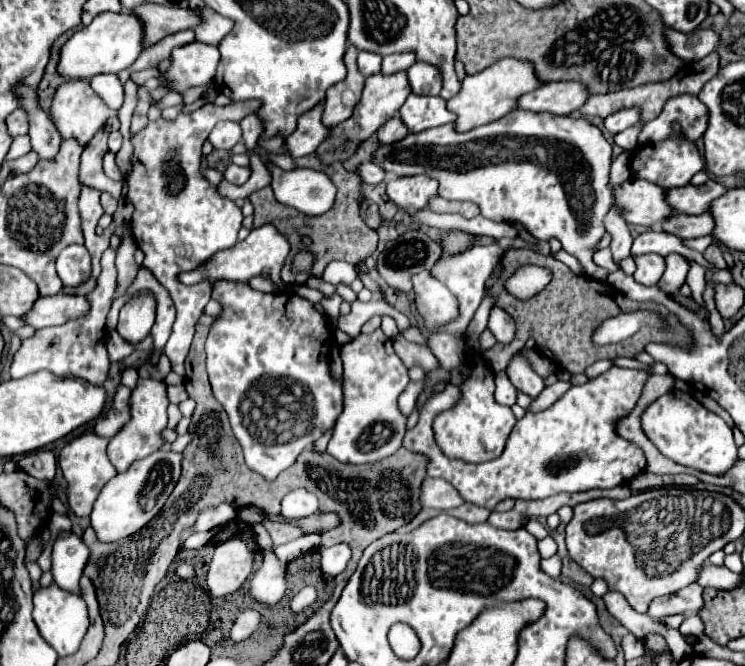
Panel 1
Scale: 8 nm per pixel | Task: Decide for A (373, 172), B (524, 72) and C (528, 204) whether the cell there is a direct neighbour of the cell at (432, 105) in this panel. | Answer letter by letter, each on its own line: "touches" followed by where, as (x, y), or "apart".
A: apart
B: touches (450, 111)
C: touches (431, 127)

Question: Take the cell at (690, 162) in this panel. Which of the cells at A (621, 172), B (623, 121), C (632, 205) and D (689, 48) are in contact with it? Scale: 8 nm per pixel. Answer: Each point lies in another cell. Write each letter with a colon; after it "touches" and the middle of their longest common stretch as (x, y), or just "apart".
A: touches (630, 163)
B: apart
C: touches (648, 181)
D: apart

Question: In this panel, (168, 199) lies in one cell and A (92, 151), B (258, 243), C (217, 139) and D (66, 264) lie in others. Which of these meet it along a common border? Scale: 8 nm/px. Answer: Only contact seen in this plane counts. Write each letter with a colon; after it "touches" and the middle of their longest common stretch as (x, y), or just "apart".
A: touches (127, 187)
B: touches (202, 266)
C: touches (220, 121)
D: apart

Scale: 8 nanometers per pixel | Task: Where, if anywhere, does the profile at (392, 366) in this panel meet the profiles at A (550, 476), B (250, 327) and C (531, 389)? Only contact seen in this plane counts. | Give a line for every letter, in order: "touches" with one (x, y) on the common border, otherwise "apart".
A: touches (403, 438)
B: touches (342, 406)
C: apart

